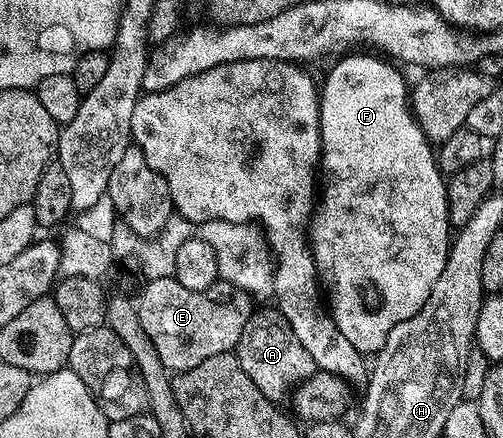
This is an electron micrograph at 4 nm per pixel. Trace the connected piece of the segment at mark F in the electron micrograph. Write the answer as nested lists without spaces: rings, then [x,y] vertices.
[[[346,55],[326,75],[326,80],[320,83],[320,98],[318,101],[318,128],[322,138],[322,153],[320,156],[321,170],[326,170],[326,184],[321,184],[320,194],[316,199],[313,216],[308,228],[310,250],[314,252],[314,264],[318,270],[321,286],[324,288],[324,299],[328,304],[334,324],[352,341],[352,345],[363,353],[377,353],[388,341],[388,333],[396,323],[408,321],[428,301],[432,293],[432,285],[444,273],[444,261],[448,261],[452,228],[448,217],[448,201],[446,200],[446,184],[441,171],[438,170],[438,160],[435,148],[432,146],[408,106],[408,83],[402,80],[402,75],[393,67],[393,62],[385,58],[377,59],[374,55]]]

